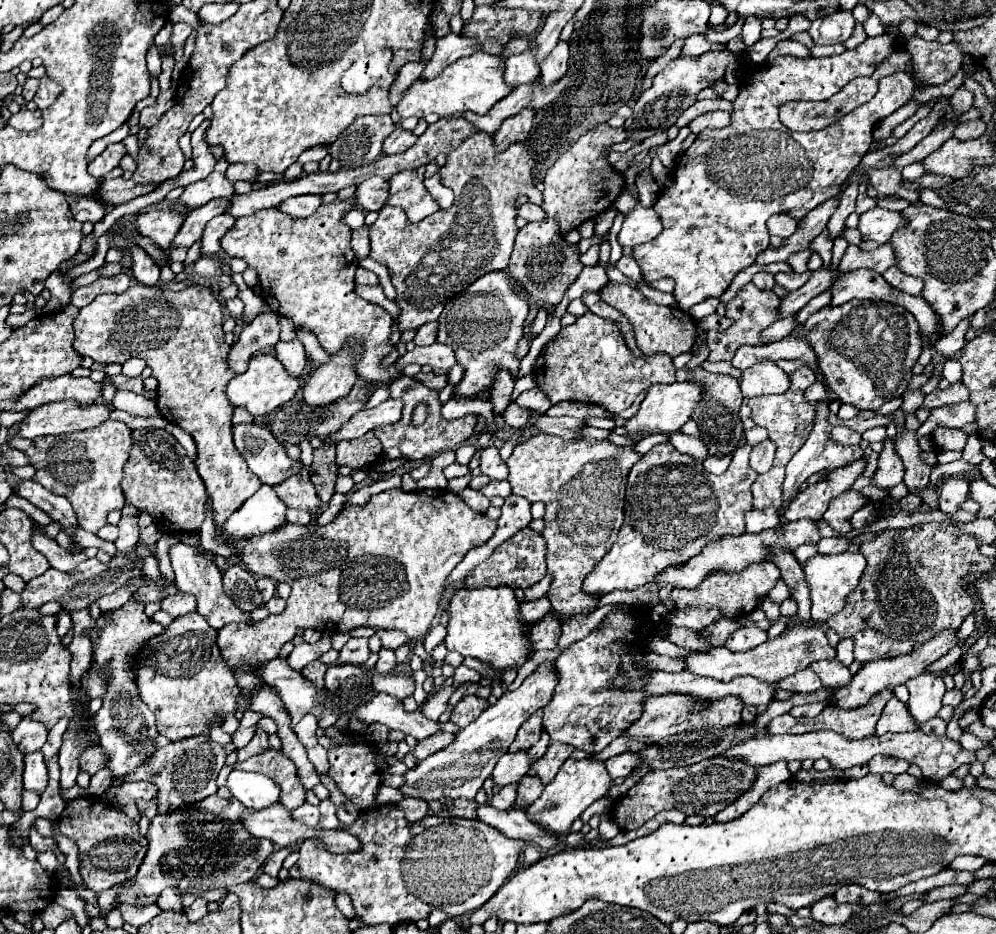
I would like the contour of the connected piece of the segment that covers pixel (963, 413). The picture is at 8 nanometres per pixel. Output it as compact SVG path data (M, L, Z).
M961 402L961 404L953 404L953 406L945 406L945 408L937 408L929 414L929 418L919 426L917 430L917 440L931 434L935 426L945 424L949 428L961 428L969 422L975 422L975 410L977 406L973 402Z

